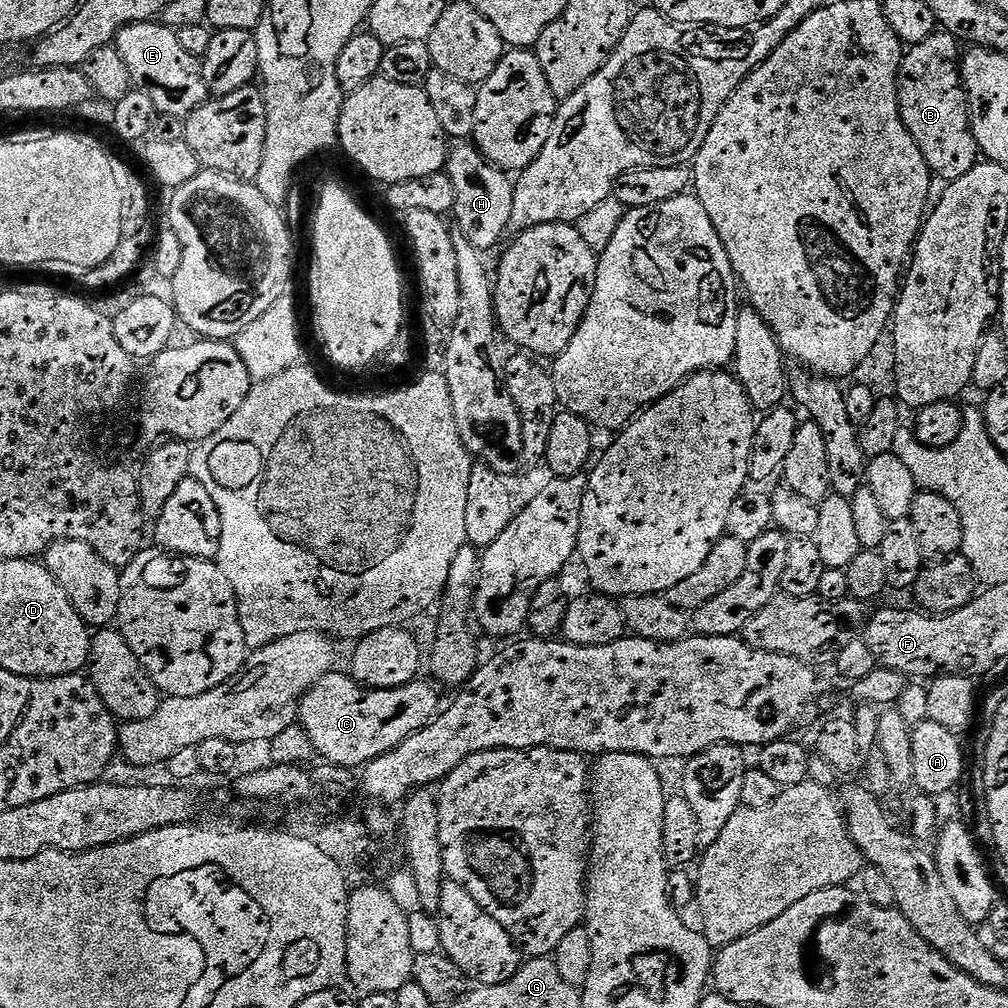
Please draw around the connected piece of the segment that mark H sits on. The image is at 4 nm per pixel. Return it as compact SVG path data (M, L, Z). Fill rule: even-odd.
M472 142L451 145L446 156L446 173L453 184L454 217L460 227L459 235L476 249L494 247L503 238L504 231L509 231L512 222L513 181L496 165L490 164Z

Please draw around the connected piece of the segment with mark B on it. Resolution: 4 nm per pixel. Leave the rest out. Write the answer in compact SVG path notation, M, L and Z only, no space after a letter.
M934 31L928 39L911 45L900 64L897 80L903 124L918 142L926 164L937 179L951 182L973 169L980 151L971 128L968 97L960 80L960 42L948 32Z

